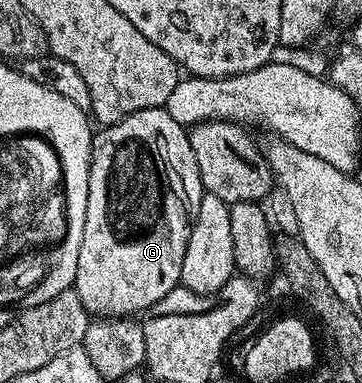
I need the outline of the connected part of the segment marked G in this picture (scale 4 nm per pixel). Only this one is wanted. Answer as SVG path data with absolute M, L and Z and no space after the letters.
M164 107L154 109L142 109L138 113L130 113L117 123L109 123L101 126L95 132L92 140L92 164L88 174L88 196L86 197L86 225L82 225L82 241L78 245L78 269L76 270L76 282L74 290L78 297L82 297L82 305L92 317L132 317L139 313L147 312L166 293L173 291L175 287L181 286L180 274L182 273L182 257L186 257L186 245L190 241L192 232L192 220L206 194L202 185L202 177L198 173L198 161L194 161L194 149L190 149L188 131Z

